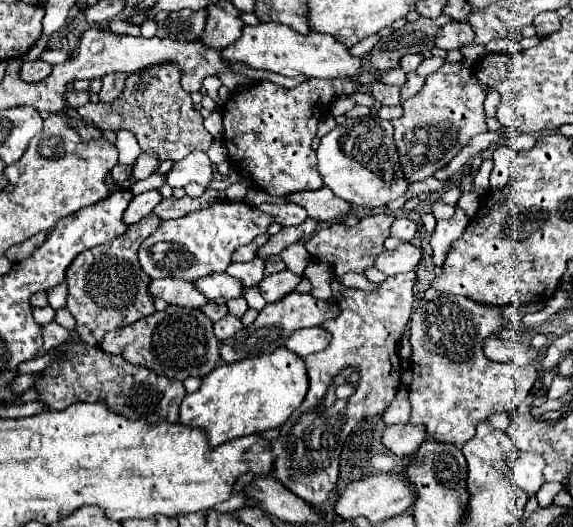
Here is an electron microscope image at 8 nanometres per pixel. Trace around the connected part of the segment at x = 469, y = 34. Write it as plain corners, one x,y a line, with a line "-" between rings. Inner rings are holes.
449,21
435,35
435,47
449,51
455,47
469,45
473,43
473,39
475,39
475,31
469,27
467,21

